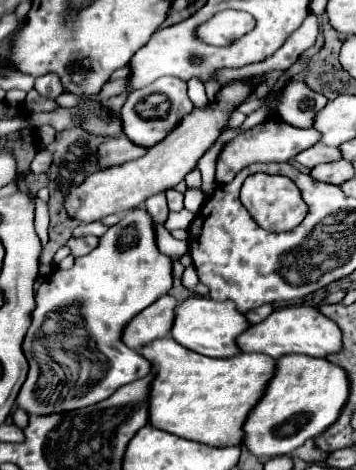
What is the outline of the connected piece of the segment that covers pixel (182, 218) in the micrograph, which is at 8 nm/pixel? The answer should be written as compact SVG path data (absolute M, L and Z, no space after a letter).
M182 209L182 211L178 211L178 213L170 213L168 219L166 219L166 223L164 223L164 227L166 227L168 231L180 229L180 227L190 227L192 219L194 219L194 213Z

